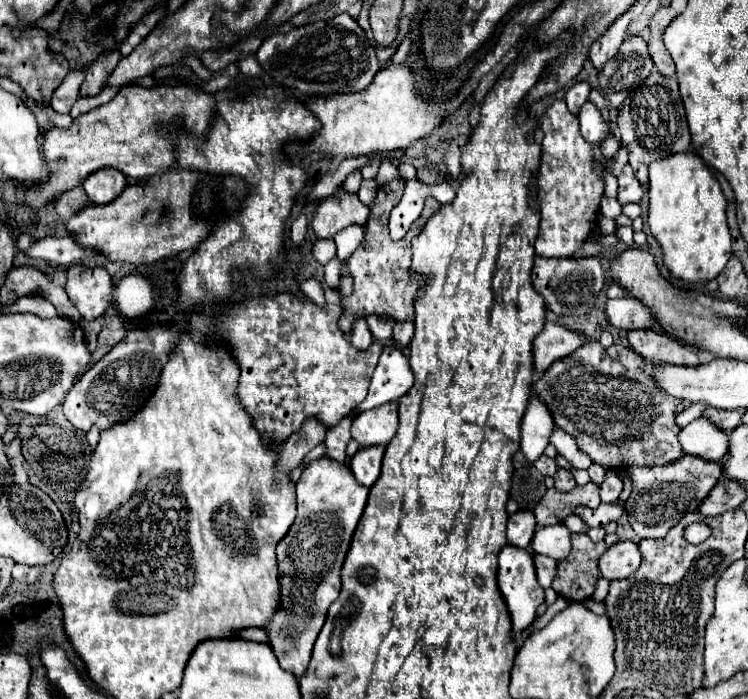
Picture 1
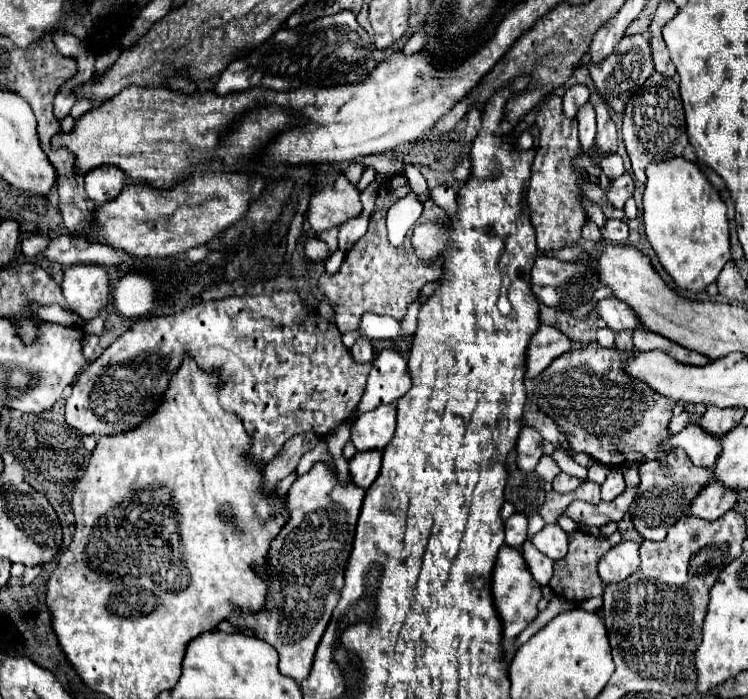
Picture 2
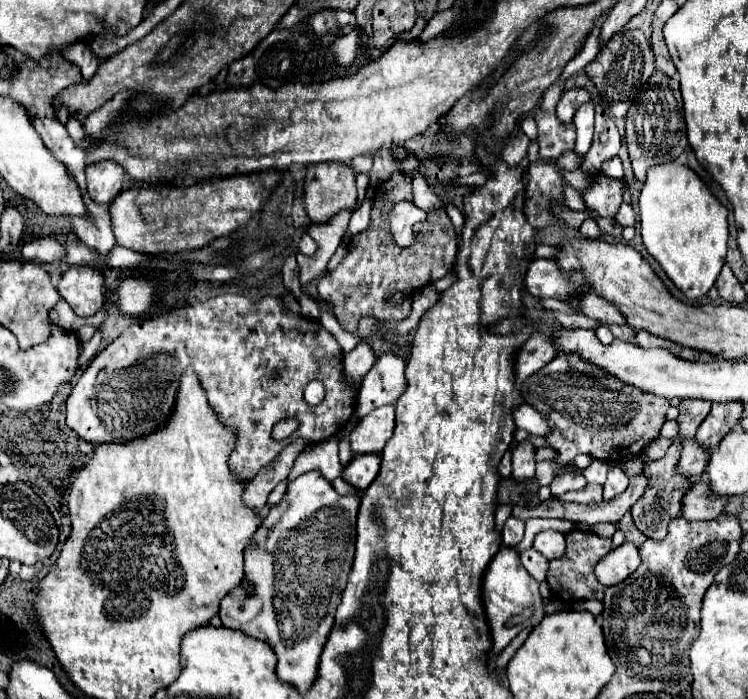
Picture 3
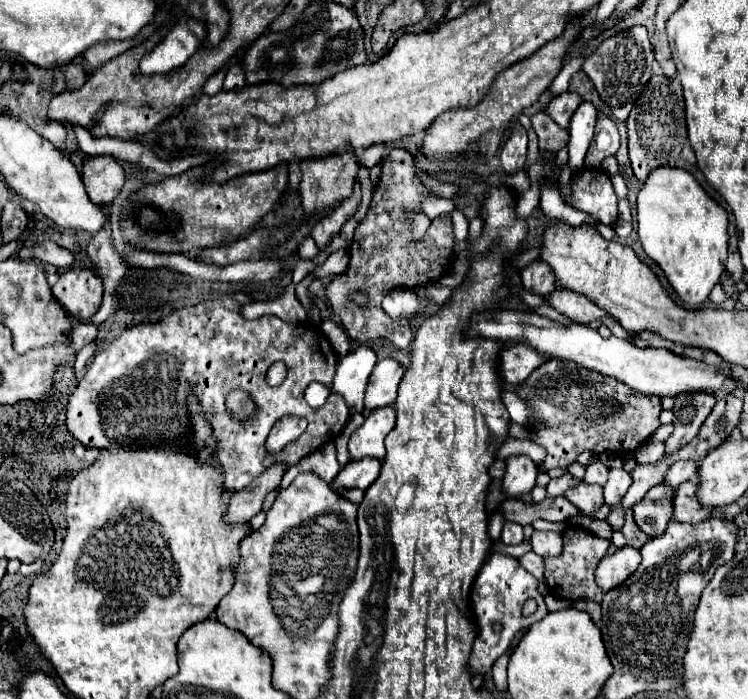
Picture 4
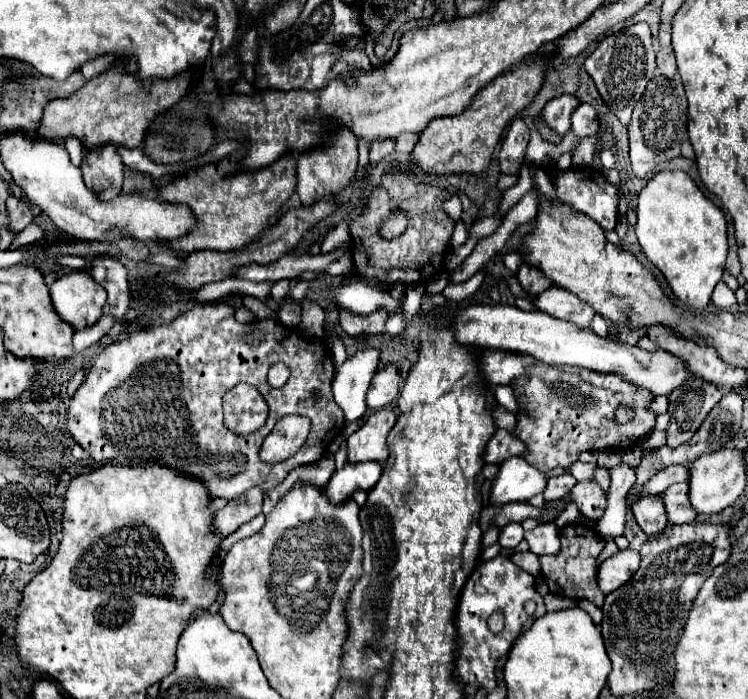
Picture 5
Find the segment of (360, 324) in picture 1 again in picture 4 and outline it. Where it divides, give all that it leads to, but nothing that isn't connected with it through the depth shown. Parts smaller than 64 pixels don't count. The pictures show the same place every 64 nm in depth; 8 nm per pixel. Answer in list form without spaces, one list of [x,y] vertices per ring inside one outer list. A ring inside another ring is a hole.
[[[360,344],[356,350],[340,358],[332,390],[344,396],[350,412],[362,412],[364,388],[368,384],[368,374],[372,372],[374,366],[376,354],[366,344]]]

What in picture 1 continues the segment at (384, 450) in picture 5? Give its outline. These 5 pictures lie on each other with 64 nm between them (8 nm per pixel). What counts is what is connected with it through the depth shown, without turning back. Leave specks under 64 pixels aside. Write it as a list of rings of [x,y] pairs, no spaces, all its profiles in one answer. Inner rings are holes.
[[[398,404],[360,412],[352,422],[352,438],[362,446],[386,446],[398,428]]]

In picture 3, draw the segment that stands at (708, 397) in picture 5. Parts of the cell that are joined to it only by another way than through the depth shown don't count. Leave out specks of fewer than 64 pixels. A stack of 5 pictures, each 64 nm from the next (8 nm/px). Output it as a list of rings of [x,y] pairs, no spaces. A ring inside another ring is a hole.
[[[682,400],[678,410],[678,420],[704,420],[704,416],[710,412],[712,404],[704,404],[704,400]],[[672,444],[666,452],[666,456],[662,460],[654,460],[644,464],[644,476],[648,478],[648,486],[644,490],[644,494],[638,498],[638,502],[632,506],[632,520],[636,524],[636,528],[652,538],[652,540],[664,540],[666,538],[666,528],[668,524],[680,516],[682,512],[682,498],[686,496],[686,492],[692,486],[692,480],[688,476],[680,476],[678,472],[678,460],[682,454],[682,444]]]

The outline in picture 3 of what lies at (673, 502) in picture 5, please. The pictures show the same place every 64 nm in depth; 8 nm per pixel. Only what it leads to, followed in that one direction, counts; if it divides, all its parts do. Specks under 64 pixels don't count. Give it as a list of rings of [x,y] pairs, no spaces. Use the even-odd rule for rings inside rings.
[[[700,476],[694,480],[688,496],[684,496],[684,512],[686,520],[714,520],[724,512],[724,506],[730,502],[728,496],[716,496],[710,490],[708,478]]]

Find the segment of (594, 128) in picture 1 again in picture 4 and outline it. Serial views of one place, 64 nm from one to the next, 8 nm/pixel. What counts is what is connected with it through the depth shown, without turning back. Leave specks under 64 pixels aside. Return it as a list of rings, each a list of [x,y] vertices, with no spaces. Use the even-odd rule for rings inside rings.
[[[582,102],[578,110],[572,116],[570,122],[570,142],[568,142],[568,154],[570,154],[570,168],[572,172],[582,170],[580,158],[584,158],[588,144],[594,136],[594,124],[596,124],[596,108],[592,102]]]

